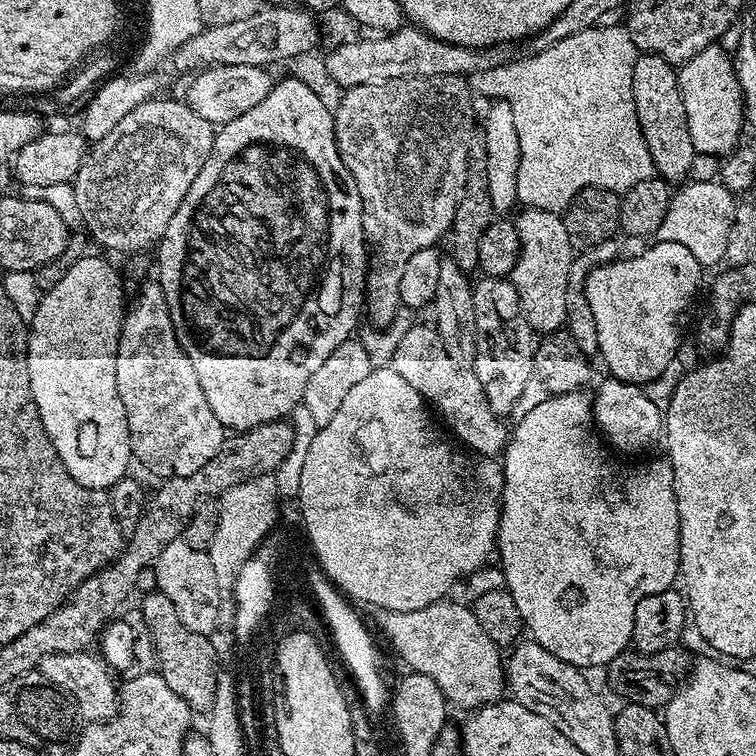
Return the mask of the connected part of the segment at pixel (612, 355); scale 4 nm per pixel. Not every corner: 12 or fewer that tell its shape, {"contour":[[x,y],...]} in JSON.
{"contour":[[657,239],[584,280],[599,359],[648,385],[678,356],[701,264]]}

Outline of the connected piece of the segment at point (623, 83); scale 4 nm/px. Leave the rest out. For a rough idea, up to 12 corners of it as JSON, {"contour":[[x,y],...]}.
{"contour":[[627,27],[476,72],[510,102],[517,201],[654,176]]}

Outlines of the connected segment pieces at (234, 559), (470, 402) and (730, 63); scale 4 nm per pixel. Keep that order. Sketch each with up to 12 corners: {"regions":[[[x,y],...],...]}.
{"regions":[[[276,477],[242,482],[218,500],[208,547],[218,586],[277,527]],[[405,327],[391,367],[476,456],[509,425],[435,327]],[[714,43],[678,68],[690,138],[723,158],[746,128],[733,57]]]}

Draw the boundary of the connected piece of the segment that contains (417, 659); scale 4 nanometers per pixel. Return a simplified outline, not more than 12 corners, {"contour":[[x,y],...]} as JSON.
{"contour":[[467,603],[384,624],[405,669],[449,705],[501,699],[506,664]]}

